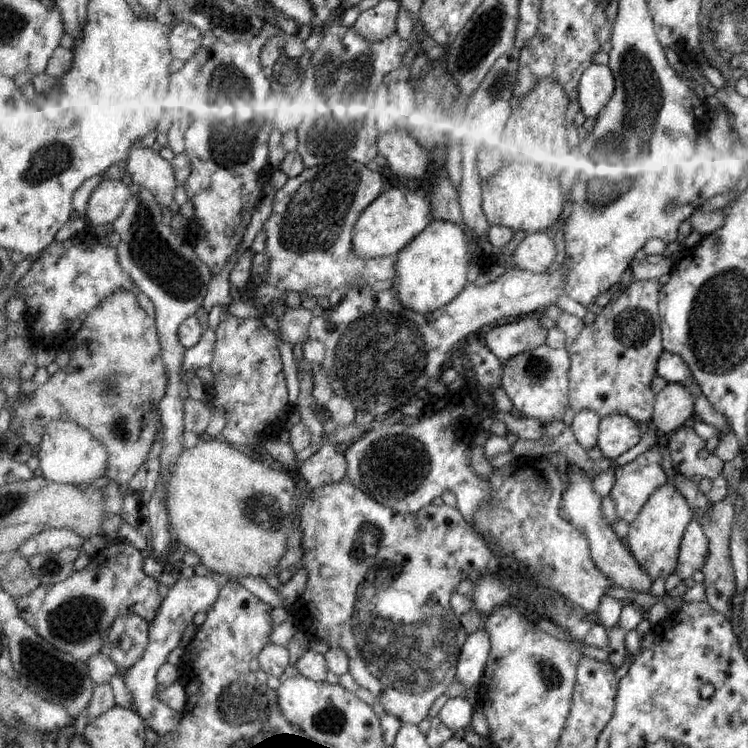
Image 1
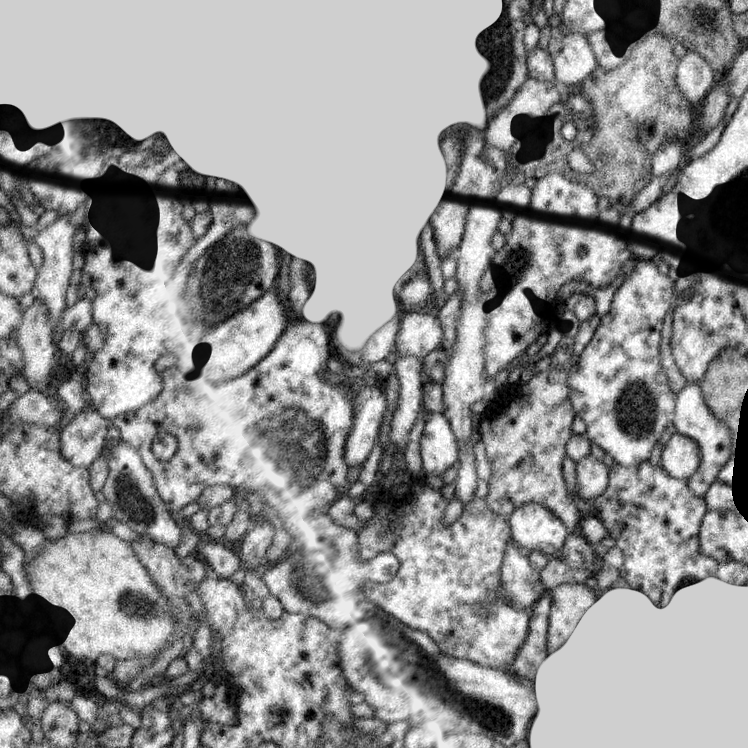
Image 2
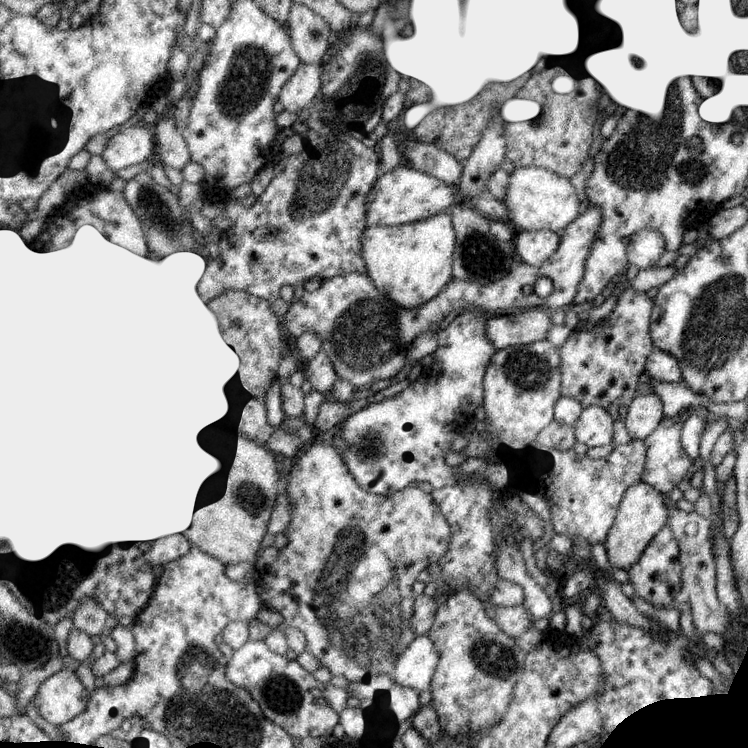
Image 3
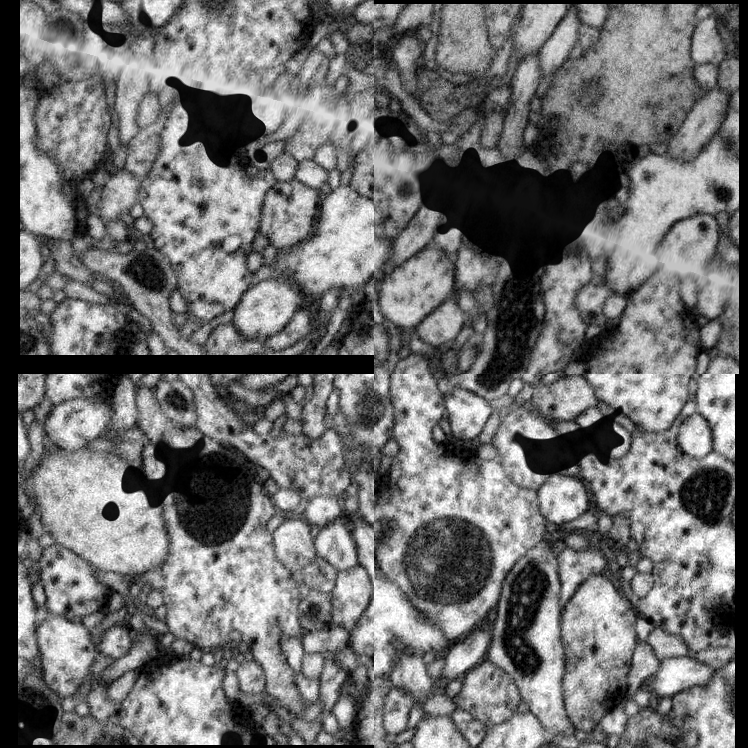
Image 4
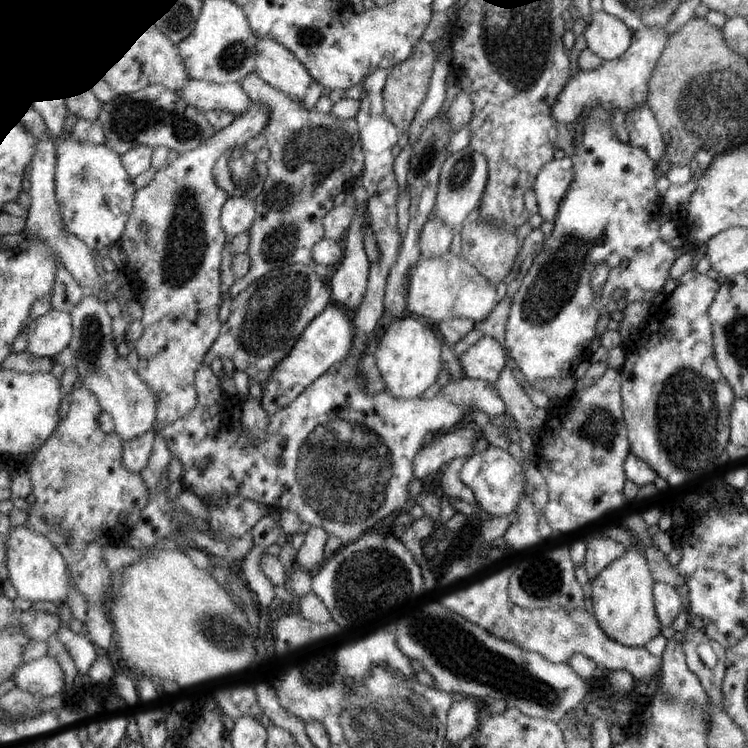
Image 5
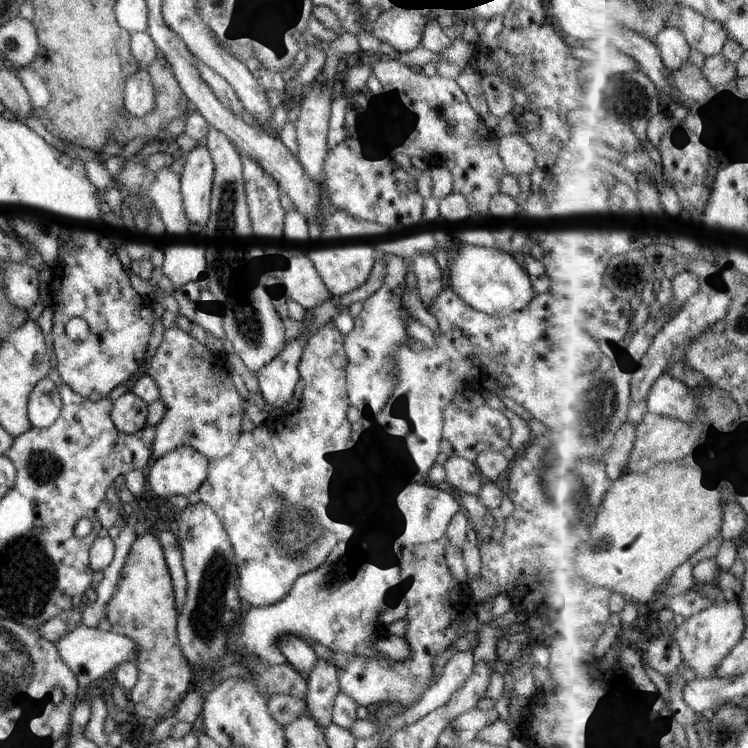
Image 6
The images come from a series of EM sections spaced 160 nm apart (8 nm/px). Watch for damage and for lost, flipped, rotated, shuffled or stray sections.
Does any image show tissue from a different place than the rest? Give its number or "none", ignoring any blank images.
none

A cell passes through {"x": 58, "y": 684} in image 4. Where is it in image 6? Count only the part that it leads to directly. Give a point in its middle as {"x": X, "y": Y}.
{"x": 703, "y": 639}

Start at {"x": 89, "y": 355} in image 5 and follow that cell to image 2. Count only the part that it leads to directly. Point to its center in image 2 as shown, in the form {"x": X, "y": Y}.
{"x": 58, "y": 241}

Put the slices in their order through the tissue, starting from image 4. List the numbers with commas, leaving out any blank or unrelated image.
4, 6, 2, 5, 1, 3

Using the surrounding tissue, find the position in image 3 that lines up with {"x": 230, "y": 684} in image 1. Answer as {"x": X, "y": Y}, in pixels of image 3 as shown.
{"x": 186, "y": 651}

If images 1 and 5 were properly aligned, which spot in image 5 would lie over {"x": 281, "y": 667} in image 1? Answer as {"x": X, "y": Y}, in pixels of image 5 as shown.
{"x": 257, "y": 745}

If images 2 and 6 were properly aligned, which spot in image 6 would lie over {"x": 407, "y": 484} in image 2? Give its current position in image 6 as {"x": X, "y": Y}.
{"x": 310, "y": 425}

